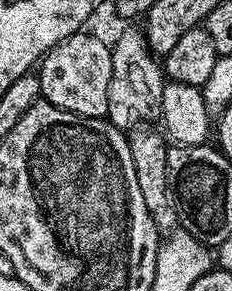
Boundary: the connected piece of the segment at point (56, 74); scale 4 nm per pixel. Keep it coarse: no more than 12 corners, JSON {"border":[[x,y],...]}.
{"border":[[79,32],[42,55],[41,97],[106,118],[111,47]]}

